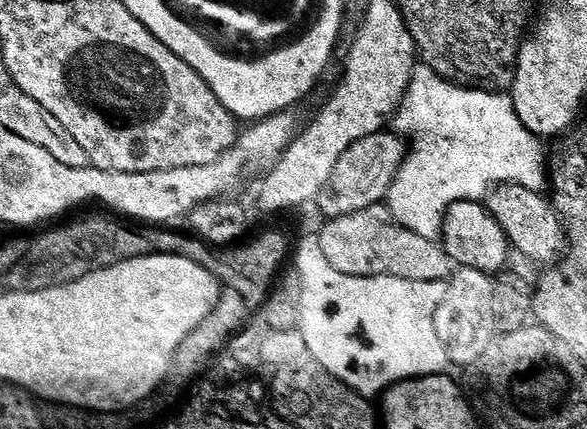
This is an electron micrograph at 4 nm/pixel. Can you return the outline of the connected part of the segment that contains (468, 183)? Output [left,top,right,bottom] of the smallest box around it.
[387,66,547,241]

